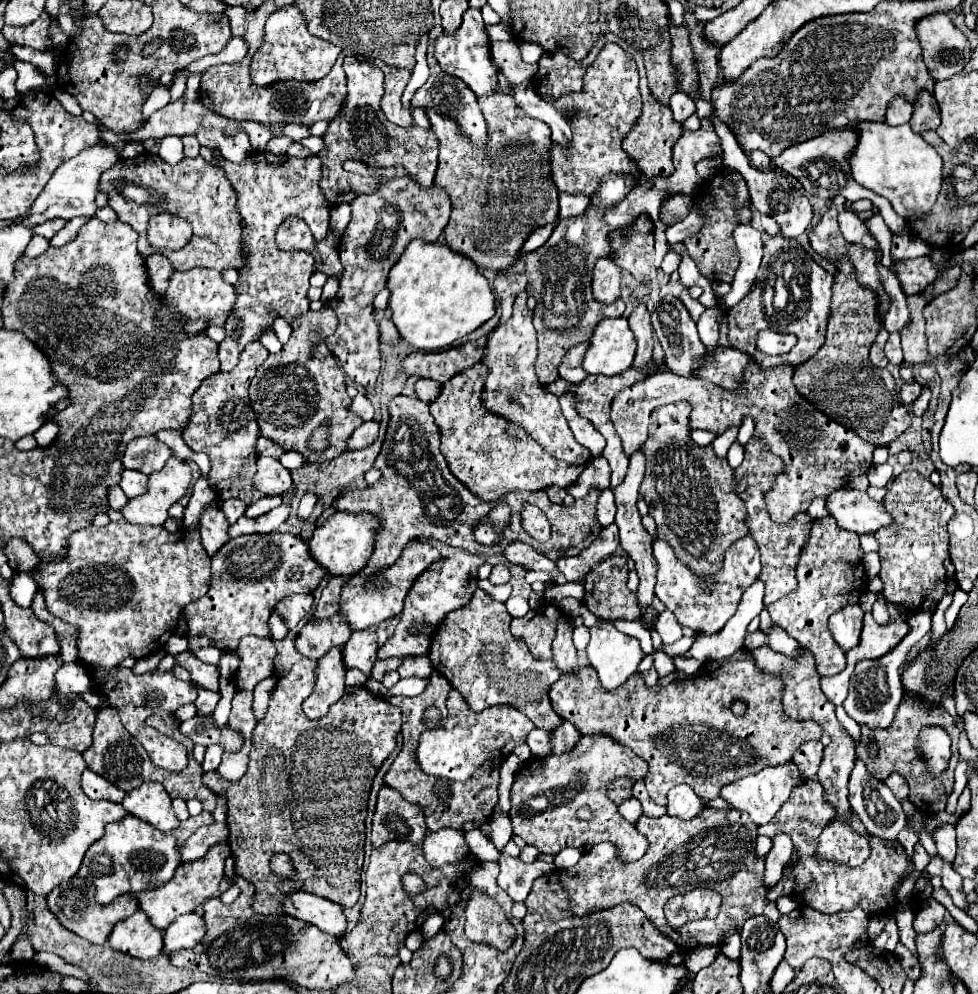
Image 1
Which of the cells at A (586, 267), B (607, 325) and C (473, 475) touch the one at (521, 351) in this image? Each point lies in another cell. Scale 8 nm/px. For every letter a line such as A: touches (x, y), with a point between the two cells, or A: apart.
A: touches (537, 352)
B: apart
C: touches (518, 425)

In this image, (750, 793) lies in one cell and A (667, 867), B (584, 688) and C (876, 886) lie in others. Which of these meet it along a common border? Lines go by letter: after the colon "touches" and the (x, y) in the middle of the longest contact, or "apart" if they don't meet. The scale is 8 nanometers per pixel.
A: touches (747, 816)
B: touches (752, 773)
C: touches (782, 804)

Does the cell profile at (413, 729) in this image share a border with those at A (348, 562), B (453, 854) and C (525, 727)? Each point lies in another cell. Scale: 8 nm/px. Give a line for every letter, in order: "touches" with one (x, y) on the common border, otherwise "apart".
A: apart
B: touches (447, 827)
C: touches (442, 776)

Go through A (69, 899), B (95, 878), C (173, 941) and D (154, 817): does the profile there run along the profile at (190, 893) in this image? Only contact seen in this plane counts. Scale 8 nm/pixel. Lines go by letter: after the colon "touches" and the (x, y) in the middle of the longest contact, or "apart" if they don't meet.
A: touches (137, 901)
B: touches (163, 885)
C: touches (178, 917)
D: apart

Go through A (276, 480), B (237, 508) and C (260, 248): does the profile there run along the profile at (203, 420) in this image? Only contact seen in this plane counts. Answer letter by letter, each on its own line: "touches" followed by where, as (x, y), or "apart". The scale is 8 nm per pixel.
A: touches (255, 471)
B: touches (237, 498)
C: touches (238, 358)

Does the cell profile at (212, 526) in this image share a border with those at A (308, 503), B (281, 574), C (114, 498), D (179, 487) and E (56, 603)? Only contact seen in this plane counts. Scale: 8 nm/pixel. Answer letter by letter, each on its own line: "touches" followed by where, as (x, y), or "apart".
A: apart
B: touches (218, 548)
C: apart
D: apart
E: touches (201, 543)

